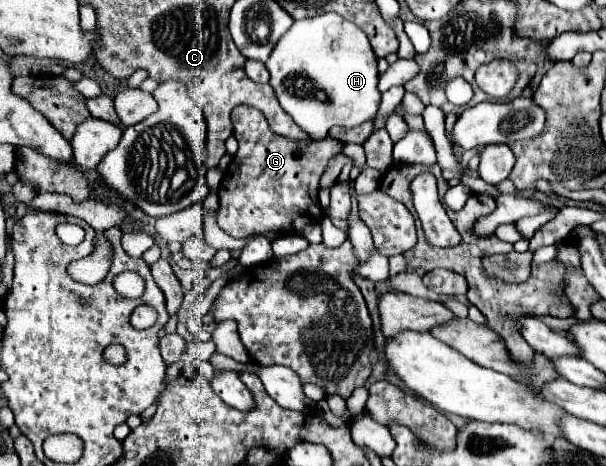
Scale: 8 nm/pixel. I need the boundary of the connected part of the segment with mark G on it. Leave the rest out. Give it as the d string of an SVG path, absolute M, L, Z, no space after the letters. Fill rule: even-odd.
M240 105L232 111L232 127L240 149L228 165L218 189L218 227L236 239L246 239L252 233L266 231L294 235L306 225L318 223L322 219L322 207L318 203L320 175L328 159L342 151L342 143L330 137L322 141L310 139L300 143L300 155L296 155L296 143L272 133L264 115L248 105Z

